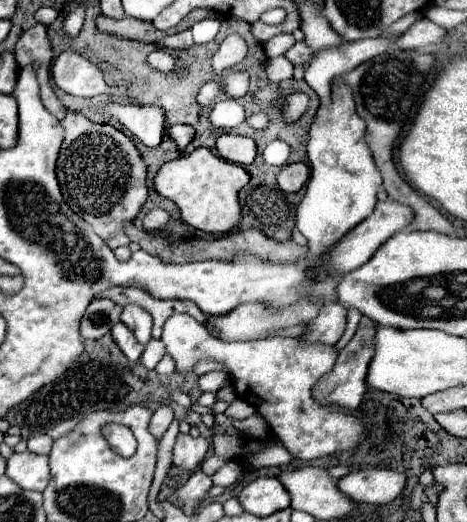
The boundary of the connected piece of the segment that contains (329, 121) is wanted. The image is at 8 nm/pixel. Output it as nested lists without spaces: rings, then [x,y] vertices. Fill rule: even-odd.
[[[332,89],[330,103],[318,109],[310,127],[310,179],[296,209],[296,229],[308,239],[310,259],[320,257],[326,249],[330,249],[330,245],[334,245],[334,241],[338,241],[338,237],[344,237],[344,233],[374,211],[382,177],[372,161],[370,149],[366,149],[364,131],[366,127],[354,109],[350,89]]]

